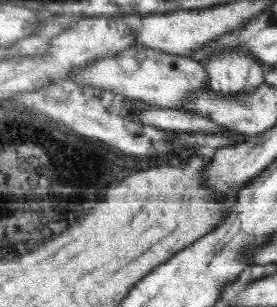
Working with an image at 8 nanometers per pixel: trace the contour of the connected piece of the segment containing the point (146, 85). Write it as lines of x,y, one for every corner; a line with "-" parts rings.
137,44
121,54
97,61
87,68
76,68
67,79
72,79
76,85
82,85
82,87
97,87
101,90
113,91
129,99
146,101
153,108
181,111
185,111
185,98
208,89
208,73
206,73
204,65
193,62
190,57
165,55
159,50
141,47

